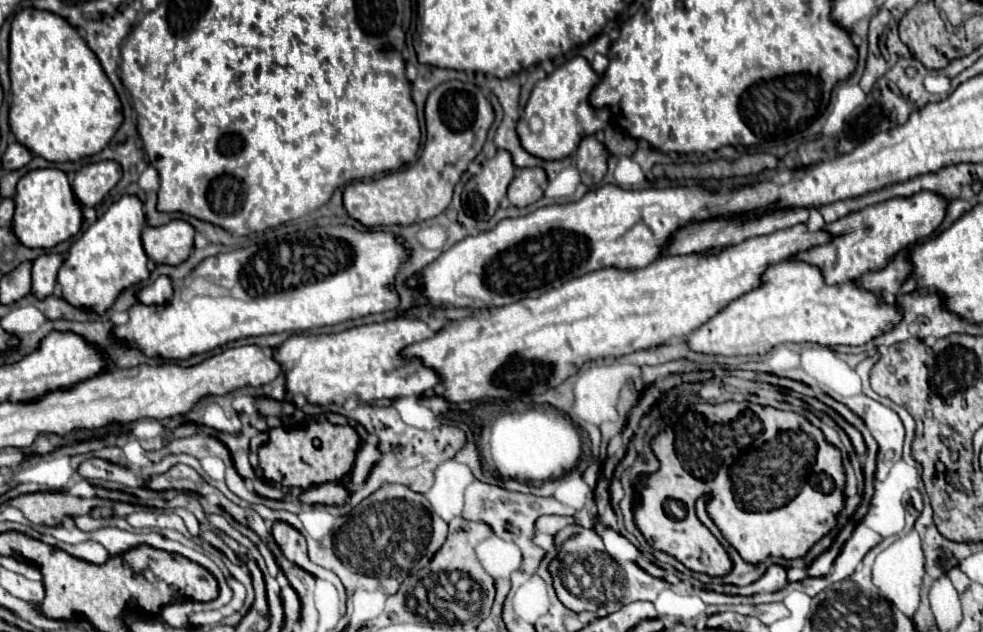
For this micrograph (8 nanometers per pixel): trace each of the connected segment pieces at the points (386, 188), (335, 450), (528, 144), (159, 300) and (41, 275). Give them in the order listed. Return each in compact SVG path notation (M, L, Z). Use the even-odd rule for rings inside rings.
M459 80L443 82L425 102L427 138L417 164L377 180L351 182L343 192L343 206L347 214L367 228L393 224L411 226L439 216L449 206L453 188L461 174L479 154L493 120L493 108L475 84L465 84Z
M327 420L311 422L299 430L271 428L269 442L259 448L259 466L267 480L281 484L285 490L293 486L311 488L327 482L341 482L351 472L359 446L361 438L351 426L335 426Z
M581 56L565 62L553 74L539 80L529 96L523 118L517 122L517 136L521 140L521 146L529 154L533 154L541 160L563 160L563 158L575 154L575 150L583 138L605 130L609 124L611 112L607 108L595 110L587 100L589 92L593 90L593 86L597 82L599 82L599 76L593 72L589 62ZM533 118L541 120L539 132L531 130Z
M159 276L153 284L137 290L137 298L143 304L165 304L171 298L171 280L167 276Z
M41 254L33 266L31 266L31 292L35 298L45 300L47 296L51 296L53 288L55 288L55 276L59 270L59 264L63 262L63 258L59 254Z

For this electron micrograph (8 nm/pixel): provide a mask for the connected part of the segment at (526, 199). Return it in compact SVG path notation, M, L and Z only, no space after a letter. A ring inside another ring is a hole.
M523 168L513 178L507 198L511 200L513 206L525 208L543 196L545 184L547 184L547 176L541 168Z

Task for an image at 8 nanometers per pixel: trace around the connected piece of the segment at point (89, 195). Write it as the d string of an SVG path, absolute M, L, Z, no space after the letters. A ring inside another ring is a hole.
M111 160L83 166L71 184L71 190L81 206L97 206L105 194L119 182L121 166Z

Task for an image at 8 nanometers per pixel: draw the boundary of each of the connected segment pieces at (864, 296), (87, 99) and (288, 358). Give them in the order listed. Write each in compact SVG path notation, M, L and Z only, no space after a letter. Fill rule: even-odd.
M779 262L761 274L761 284L733 300L719 316L689 334L689 348L701 354L753 356L767 354L785 342L817 342L823 346L861 346L899 320L899 308L881 304L877 296L855 282L827 286L819 268L805 262Z
M35 8L21 10L11 22L9 36L9 78L11 78L11 108L9 126L15 140L31 154L47 162L77 162L101 152L115 136L123 122L121 102L107 80L97 56L87 48L85 40L61 16L39 12Z
M399 318L399 320L387 320L381 324L365 324L365 326L357 326L357 328L349 328L337 334L319 334L319 336L311 336L311 334L297 334L297 336L289 336L279 348L275 348L275 362L281 366L281 372L285 374L285 392L289 398L303 394L305 400L309 404L319 404L319 406L327 406L327 404L343 404L345 400L357 400L357 402L371 402L371 400L379 400L379 398L399 398L399 396L419 396L429 388L435 388L439 384L439 378L435 376L435 372L431 372L429 368L423 368L419 364L419 360L403 360L401 358L401 350L409 344L421 342L425 338L429 338L433 332L429 330L429 326L415 318Z

